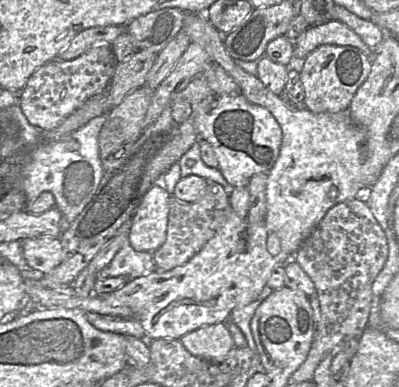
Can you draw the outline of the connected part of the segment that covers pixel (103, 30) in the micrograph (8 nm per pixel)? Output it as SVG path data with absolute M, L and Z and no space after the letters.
M116 25L95 26L79 32L69 46L57 57L58 60L72 60L84 54L96 45L112 42L125 30Z

